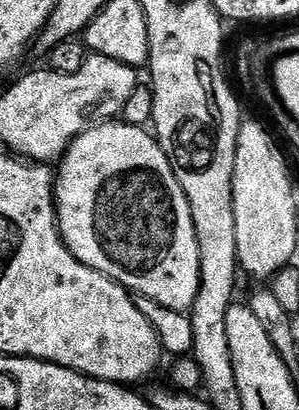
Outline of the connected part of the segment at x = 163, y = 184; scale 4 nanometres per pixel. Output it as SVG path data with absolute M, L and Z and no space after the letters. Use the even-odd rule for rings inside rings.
M121 121L95 123L87 131L81 131L70 142L58 165L54 184L54 205L58 212L58 231L62 234L67 249L81 263L104 273L109 279L116 280L121 287L134 295L152 297L152 301L160 301L160 305L168 305L168 309L189 312L194 306L196 293L200 289L200 249L196 241L196 229L192 225L192 209L188 205L188 197L184 189L180 189L180 181L176 181L176 173L172 173L172 165L168 165L168 157L164 149L160 149L157 138L149 130L133 127Z

